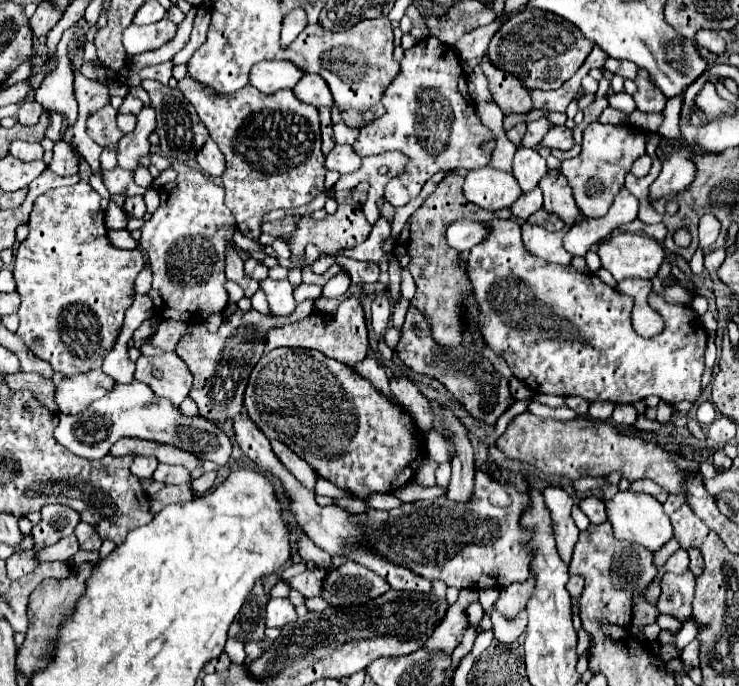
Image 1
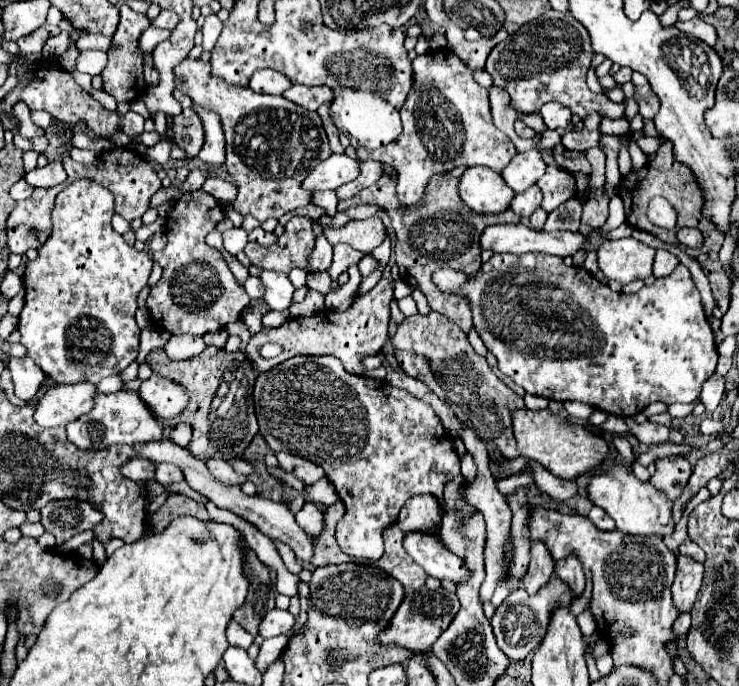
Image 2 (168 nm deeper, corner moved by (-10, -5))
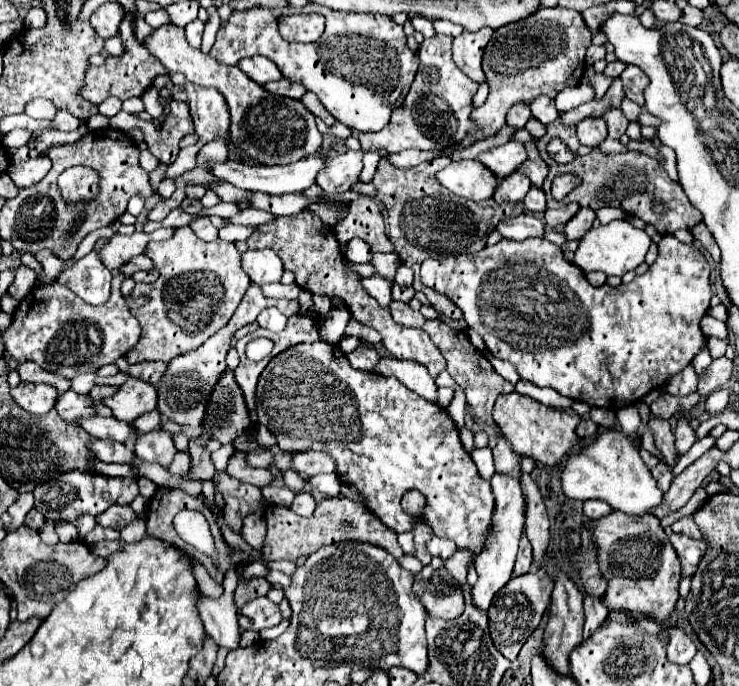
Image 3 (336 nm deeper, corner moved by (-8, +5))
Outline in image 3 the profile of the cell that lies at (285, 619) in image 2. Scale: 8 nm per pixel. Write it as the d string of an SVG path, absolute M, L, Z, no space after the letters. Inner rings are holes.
M258 597L248 601L242 609L238 609L238 623L242 629L260 631L274 627L282 621L282 615L278 611L278 605L272 603L268 597Z

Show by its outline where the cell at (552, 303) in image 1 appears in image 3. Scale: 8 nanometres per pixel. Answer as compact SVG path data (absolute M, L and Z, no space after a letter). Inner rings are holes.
M664 235L662 241L658 243L658 257L656 261L650 265L650 269L640 275L640 277L634 277L632 283L628 285L618 285L618 287L610 287L610 285L602 285L602 287L592 287L584 273L570 261L564 259L562 251L558 245L542 239L542 237L532 237L532 239L524 239L522 243L520 241L508 241L508 239L502 239L498 241L496 245L492 247L484 247L482 251L474 253L474 255L448 255L448 257L440 257L440 259L426 259L422 263L422 283L442 295L446 295L452 303L456 303L462 313L464 313L464 319L466 319L466 325L468 329L476 331L486 347L490 349L490 353L502 361L508 361L516 367L518 375L538 387L552 387L556 389L560 395L566 395L570 399L578 399L578 401L584 401L588 403L590 407L608 407L608 409L618 409L618 407L626 407L626 405L632 405L636 401L640 401L648 391L664 385L672 375L680 373L684 367L688 367L692 363L692 359L698 355L700 347L706 343L702 331L700 331L700 319L704 317L708 305L710 305L710 269L708 269L708 261L704 259L704 255L694 249L692 251L692 245L686 245L686 243L680 243L674 235Z

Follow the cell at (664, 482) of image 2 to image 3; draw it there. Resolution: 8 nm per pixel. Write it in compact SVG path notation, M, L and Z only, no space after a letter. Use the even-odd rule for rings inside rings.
M650 413L650 419L648 419L648 427L652 431L652 437L654 437L654 443L656 447L662 451L662 455L666 457L666 463L670 467L676 465L676 447L674 447L674 433L670 431L670 423L668 419L660 419L656 417L654 413Z

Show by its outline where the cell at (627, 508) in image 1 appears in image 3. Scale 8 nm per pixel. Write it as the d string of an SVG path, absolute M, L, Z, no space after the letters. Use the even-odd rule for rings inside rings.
M644 423L638 427L636 435L630 437L624 431L610 427L596 435L592 443L582 447L578 453L570 455L562 469L562 491L568 499L602 499L612 505L616 511L624 511L628 515L644 515L650 513L662 501L662 491L652 479L648 467L640 457L640 441L644 433Z

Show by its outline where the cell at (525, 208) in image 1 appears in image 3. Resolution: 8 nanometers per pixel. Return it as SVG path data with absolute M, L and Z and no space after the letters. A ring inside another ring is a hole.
M520 171L504 177L498 181L498 187L496 187L496 193L492 195L492 199L496 201L496 205L502 205L502 203L520 203L524 199L524 195L528 193L530 189L530 181L528 177L524 177Z

